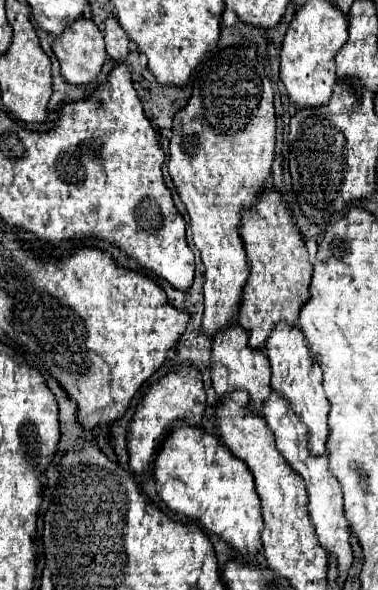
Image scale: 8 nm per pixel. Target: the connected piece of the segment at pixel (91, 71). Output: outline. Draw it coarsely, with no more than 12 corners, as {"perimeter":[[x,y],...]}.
{"perimeter":[[81,16],[53,40],[69,84],[95,82],[103,34]]}

